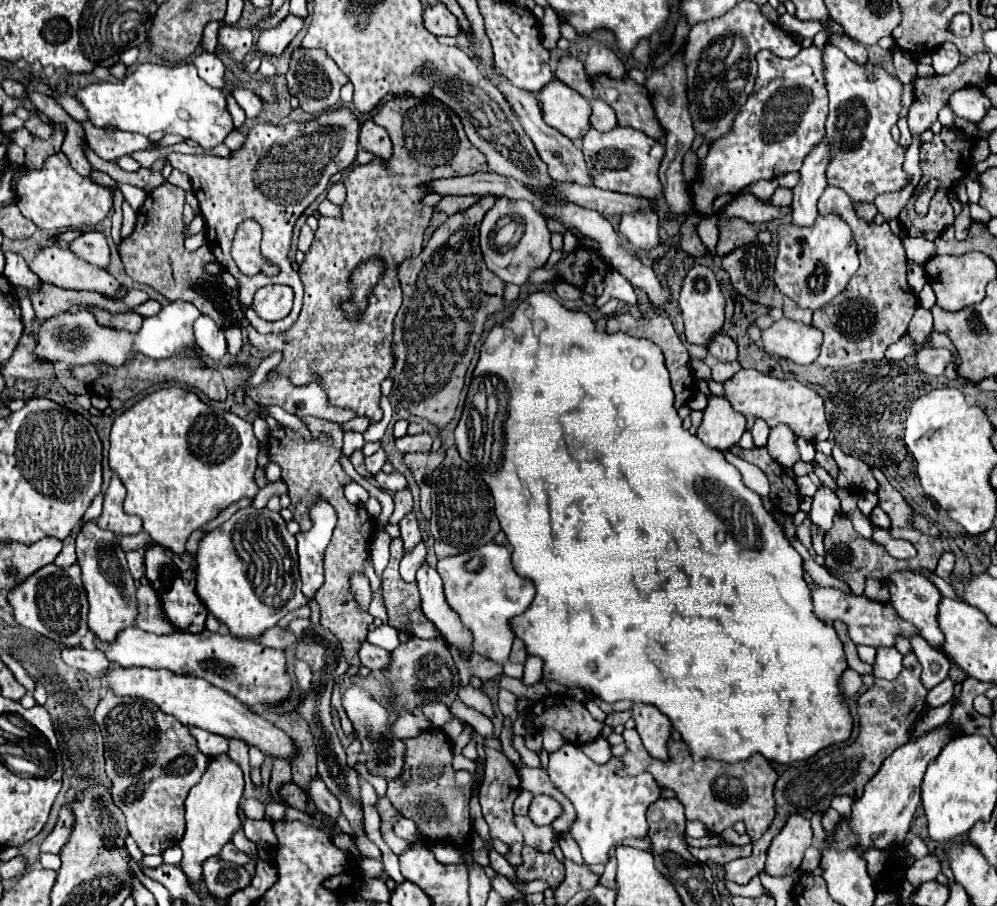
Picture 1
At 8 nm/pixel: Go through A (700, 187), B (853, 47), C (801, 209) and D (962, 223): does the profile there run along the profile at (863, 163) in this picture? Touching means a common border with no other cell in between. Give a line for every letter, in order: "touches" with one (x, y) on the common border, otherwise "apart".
A: touches (826, 92)
B: touches (846, 54)
C: touches (828, 161)
D: apart

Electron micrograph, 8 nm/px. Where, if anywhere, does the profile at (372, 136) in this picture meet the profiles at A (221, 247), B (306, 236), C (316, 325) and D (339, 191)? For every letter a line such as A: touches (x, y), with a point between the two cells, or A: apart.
A: touches (358, 135)
B: apart
C: touches (388, 136)
D: apart

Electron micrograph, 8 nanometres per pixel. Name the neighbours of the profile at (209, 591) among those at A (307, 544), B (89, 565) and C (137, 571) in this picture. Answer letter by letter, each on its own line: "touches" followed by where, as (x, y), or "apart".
A: touches (298, 570)
B: apart
C: apart

